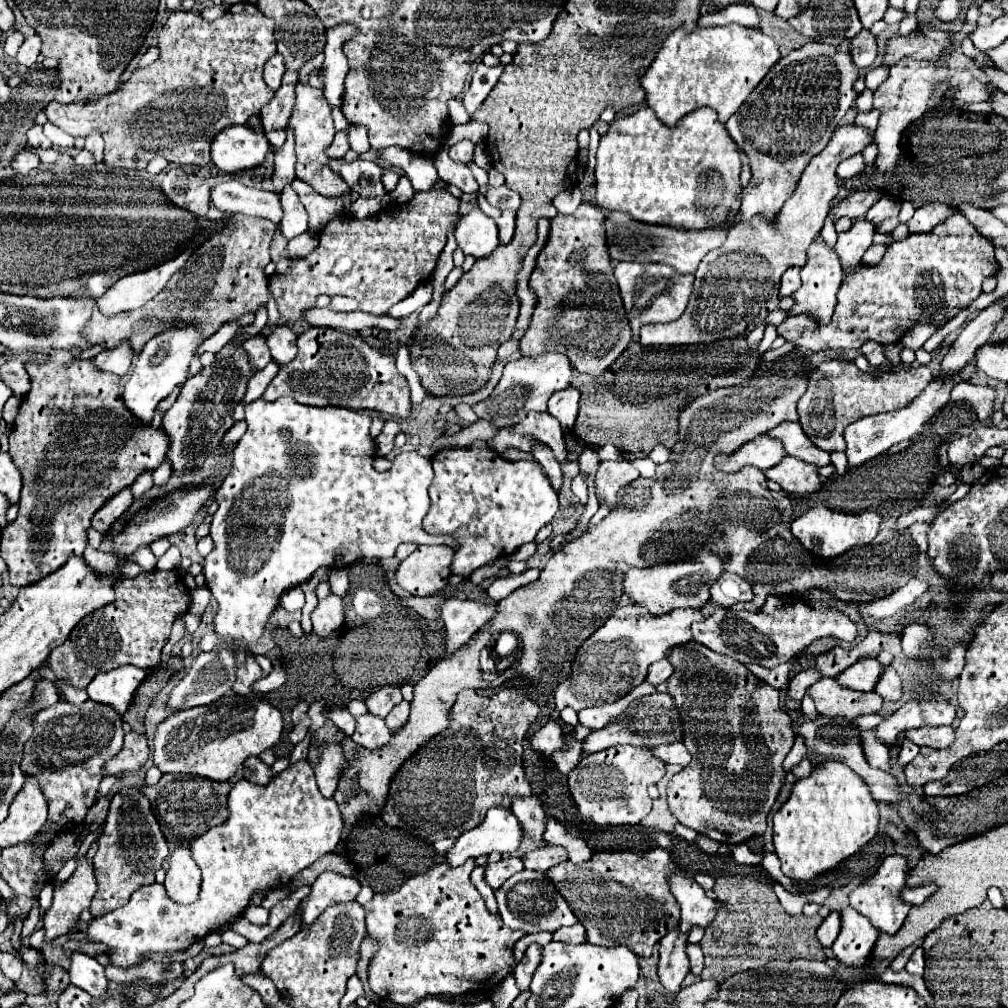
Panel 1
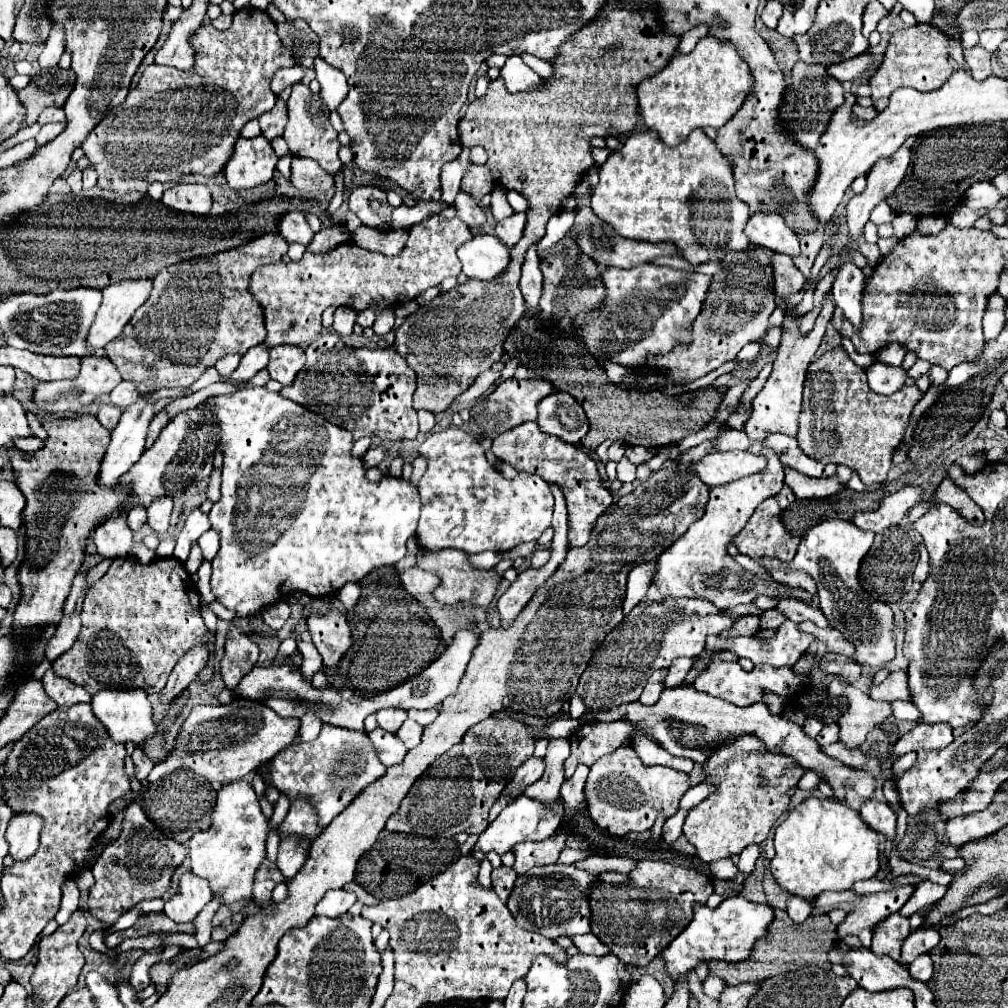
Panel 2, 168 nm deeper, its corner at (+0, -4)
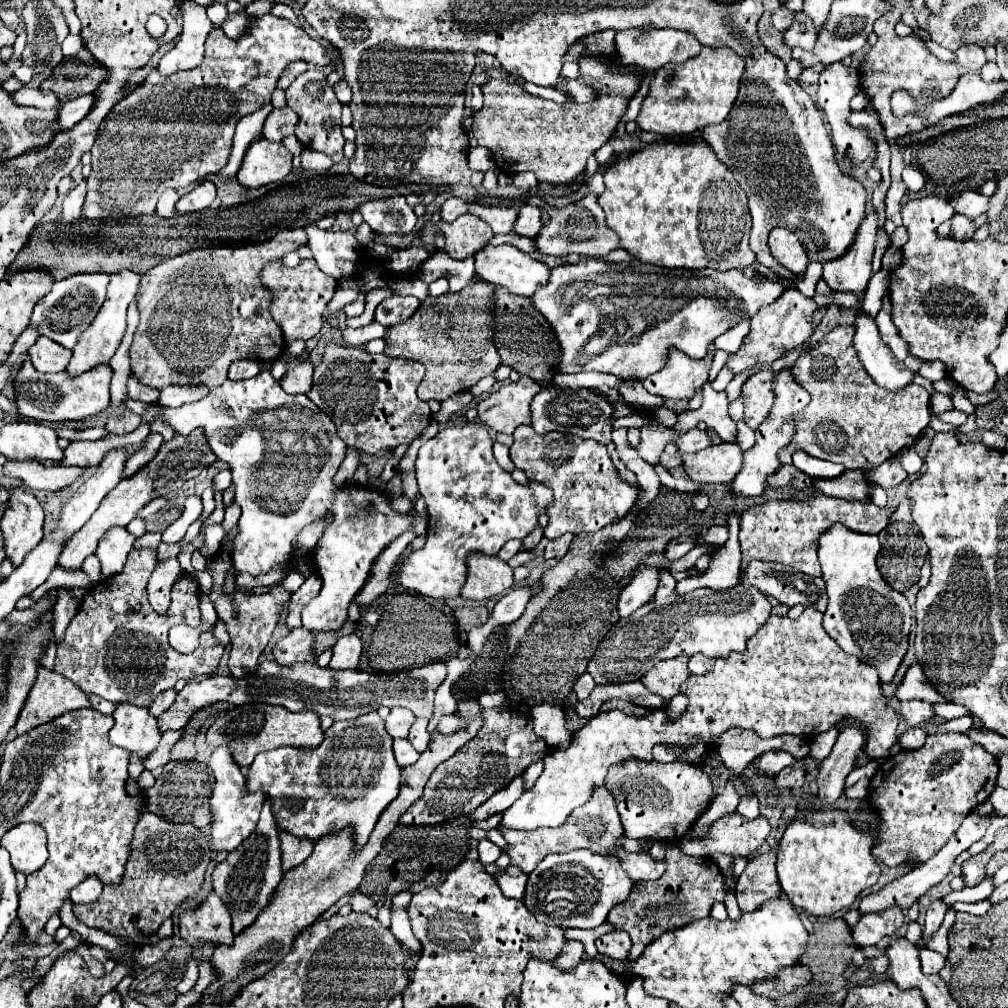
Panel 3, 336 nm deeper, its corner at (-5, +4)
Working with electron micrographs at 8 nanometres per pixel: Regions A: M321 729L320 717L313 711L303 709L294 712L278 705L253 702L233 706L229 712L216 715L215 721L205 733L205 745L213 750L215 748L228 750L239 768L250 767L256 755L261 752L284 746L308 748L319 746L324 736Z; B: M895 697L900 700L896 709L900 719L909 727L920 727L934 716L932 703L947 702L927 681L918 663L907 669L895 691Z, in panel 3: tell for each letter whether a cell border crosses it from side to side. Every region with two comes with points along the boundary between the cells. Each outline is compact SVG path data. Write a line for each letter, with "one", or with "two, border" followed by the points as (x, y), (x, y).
A: one
B: two, border (900, 701), (918, 699), (931, 704)

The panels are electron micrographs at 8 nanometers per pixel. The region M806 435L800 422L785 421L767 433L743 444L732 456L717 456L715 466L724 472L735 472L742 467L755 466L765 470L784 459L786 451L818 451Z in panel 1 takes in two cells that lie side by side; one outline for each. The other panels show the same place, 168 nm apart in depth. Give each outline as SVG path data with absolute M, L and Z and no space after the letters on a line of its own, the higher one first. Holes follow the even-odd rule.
M785 421L767 431L767 435L782 442L785 451L818 451L812 440L806 435L800 422Z
M761 433L758 437L743 444L732 456L717 456L715 466L724 472L735 472L742 467L755 466L765 470L774 467L784 459L786 451L777 438Z

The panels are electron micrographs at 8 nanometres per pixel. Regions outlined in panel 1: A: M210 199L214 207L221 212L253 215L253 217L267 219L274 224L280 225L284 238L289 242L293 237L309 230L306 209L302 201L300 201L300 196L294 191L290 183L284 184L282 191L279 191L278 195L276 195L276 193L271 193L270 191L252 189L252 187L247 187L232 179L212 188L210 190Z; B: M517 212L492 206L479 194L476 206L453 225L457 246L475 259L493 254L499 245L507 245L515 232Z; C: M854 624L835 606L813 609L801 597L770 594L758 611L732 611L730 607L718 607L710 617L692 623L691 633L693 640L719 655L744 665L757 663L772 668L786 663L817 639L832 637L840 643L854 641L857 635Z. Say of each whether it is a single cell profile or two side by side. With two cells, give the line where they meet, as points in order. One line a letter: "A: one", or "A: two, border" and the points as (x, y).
A: two, border (278, 193), (282, 209), (281, 219), (278, 224)
B: two, border (476, 205), (495, 223), (499, 244)
C: one

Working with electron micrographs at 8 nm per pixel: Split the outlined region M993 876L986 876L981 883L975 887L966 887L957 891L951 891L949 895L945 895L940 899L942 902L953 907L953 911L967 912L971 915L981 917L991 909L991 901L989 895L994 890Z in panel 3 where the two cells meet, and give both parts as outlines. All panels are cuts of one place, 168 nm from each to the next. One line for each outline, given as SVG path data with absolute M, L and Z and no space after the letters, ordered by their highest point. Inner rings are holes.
M986 876L981 883L975 887L966 887L957 891L951 891L949 895L945 895L940 899L942 902L953 907L954 904L962 903L979 903L989 899L989 895L994 890L993 876Z
M986 899L984 901L980 901L979 903L962 903L959 902L958 904L954 904L953 911L955 913L957 912L967 912L971 913L971 915L977 915L977 917L981 917L981 915L984 915L987 913L987 911L991 909L991 901L989 899Z

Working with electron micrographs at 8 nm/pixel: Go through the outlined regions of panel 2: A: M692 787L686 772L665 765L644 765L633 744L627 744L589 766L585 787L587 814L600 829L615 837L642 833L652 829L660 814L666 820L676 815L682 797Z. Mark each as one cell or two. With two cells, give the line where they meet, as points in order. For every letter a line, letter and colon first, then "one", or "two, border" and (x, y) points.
A: one

